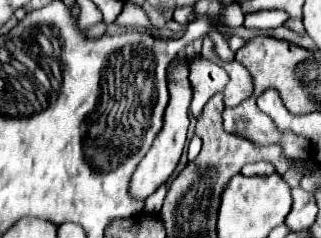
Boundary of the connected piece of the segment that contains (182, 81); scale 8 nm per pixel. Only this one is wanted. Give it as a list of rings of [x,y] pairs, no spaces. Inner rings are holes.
[[[182,57],[170,69],[170,73],[168,73],[168,91],[170,91],[170,101],[168,101],[166,111],[164,111],[164,127],[156,135],[150,151],[140,161],[140,165],[136,167],[136,171],[132,175],[132,181],[130,181],[130,193],[136,199],[146,199],[162,183],[166,183],[166,179],[172,175],[172,171],[176,169],[176,163],[182,155],[182,149],[184,149],[184,143],[186,143],[186,131],[188,131],[188,105],[190,105],[190,99],[192,99],[190,83],[188,83],[188,57]]]

